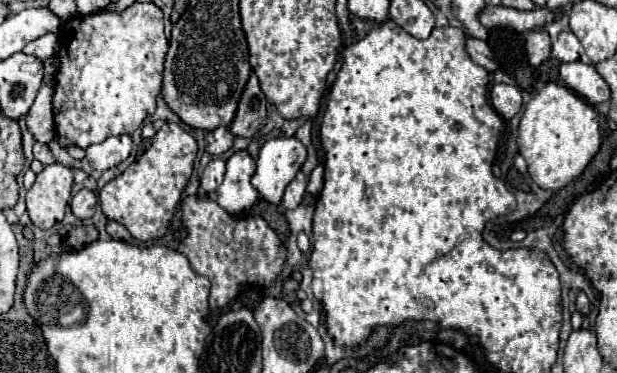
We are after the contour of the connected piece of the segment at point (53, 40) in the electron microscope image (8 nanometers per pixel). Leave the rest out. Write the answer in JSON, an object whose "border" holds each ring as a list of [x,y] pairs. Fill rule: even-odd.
{"border":[[[47,33],[45,37],[39,37],[37,41],[31,41],[23,51],[33,53],[35,57],[41,57],[41,61],[45,61],[55,53],[57,43],[59,43],[59,37],[55,33]]]}

